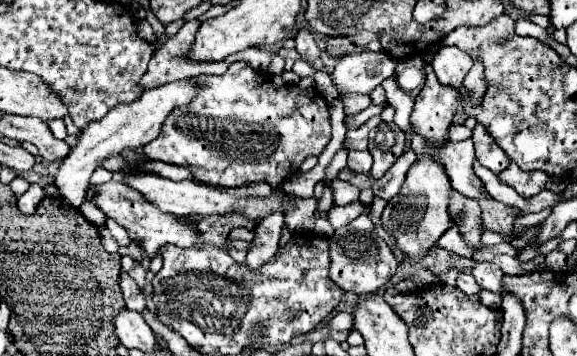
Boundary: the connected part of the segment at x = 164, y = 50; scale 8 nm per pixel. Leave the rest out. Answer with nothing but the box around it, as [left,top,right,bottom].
[142,20,238,88]

